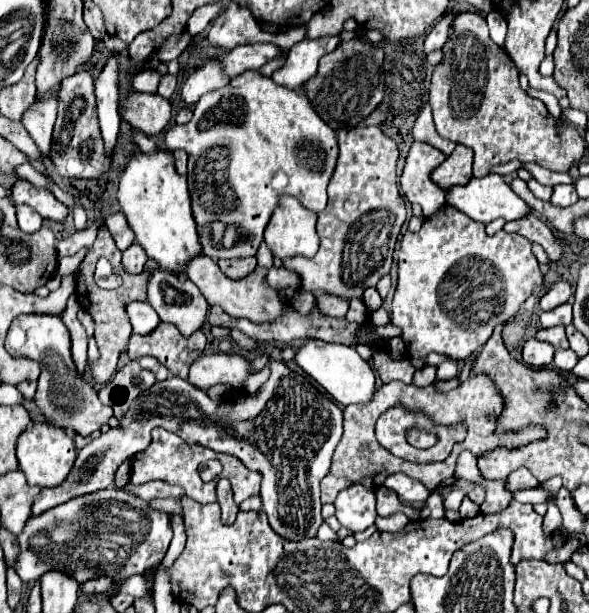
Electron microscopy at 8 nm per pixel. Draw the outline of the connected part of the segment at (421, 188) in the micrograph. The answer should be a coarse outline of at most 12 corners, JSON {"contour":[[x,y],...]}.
{"contour":[[413,143],[401,173],[401,191],[431,217],[445,193],[431,173],[445,153]]}

